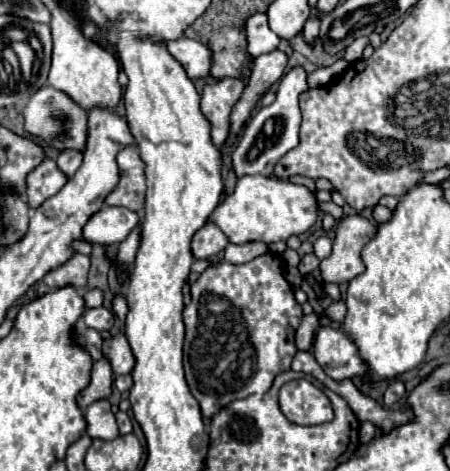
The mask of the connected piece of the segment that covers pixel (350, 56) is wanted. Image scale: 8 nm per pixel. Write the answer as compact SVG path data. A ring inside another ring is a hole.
M365 37L365 39L355 39L347 49L345 49L345 59L349 61L349 63L353 63L353 61L359 61L361 59L361 55L363 55L363 49L369 45L369 39Z

